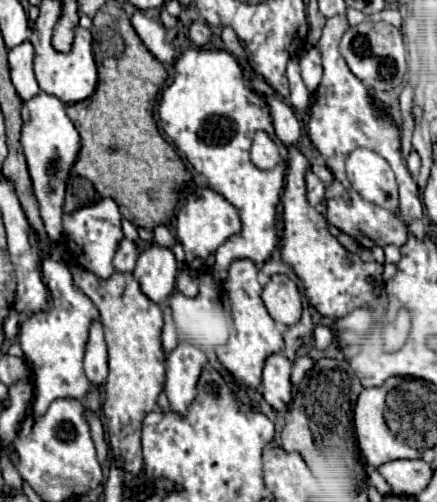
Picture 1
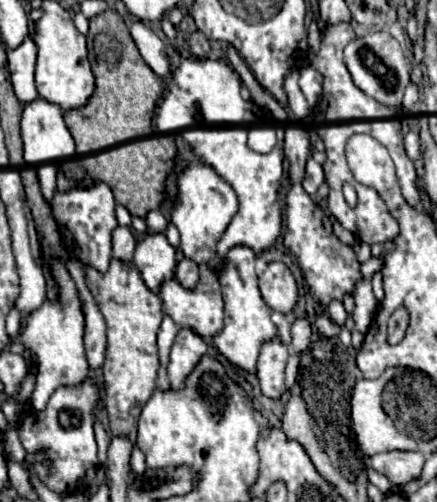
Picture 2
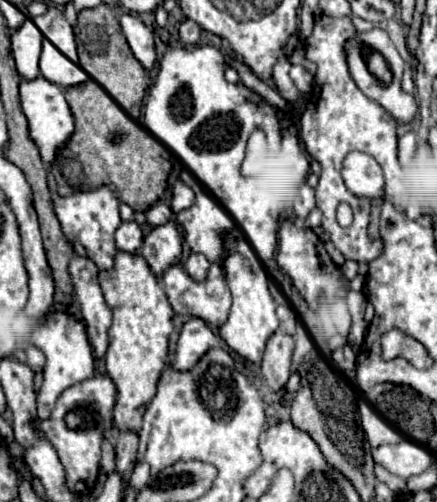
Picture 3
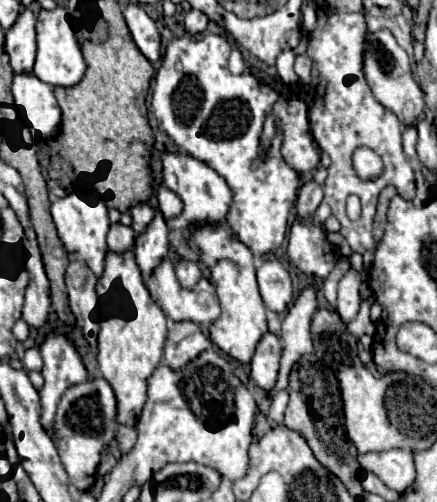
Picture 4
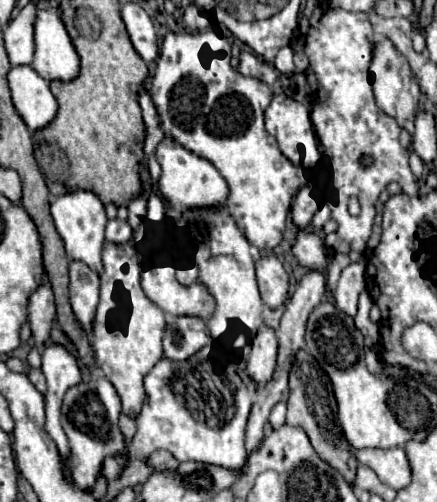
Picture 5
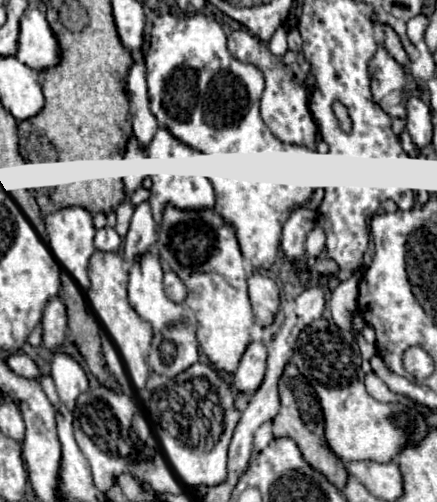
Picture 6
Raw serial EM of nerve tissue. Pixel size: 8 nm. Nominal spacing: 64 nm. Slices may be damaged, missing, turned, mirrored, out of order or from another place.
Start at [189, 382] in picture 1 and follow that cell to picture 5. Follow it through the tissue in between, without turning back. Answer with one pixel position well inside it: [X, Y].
[186, 335]

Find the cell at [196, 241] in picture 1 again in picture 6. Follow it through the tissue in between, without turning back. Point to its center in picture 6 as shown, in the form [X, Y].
[175, 182]

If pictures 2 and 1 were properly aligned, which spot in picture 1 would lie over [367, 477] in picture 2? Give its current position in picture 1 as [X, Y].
[367, 482]

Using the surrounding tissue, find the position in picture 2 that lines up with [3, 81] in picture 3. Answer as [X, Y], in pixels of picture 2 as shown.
[0, 95]

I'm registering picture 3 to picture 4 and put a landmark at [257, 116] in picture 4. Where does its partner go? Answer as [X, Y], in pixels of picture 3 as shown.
[249, 124]

